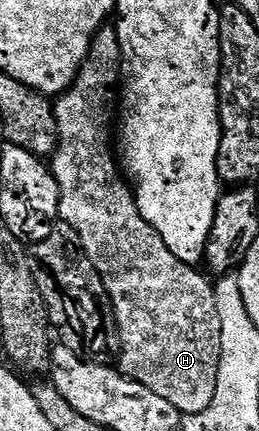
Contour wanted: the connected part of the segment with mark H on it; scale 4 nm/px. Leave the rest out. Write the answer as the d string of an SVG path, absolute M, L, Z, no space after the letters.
M104 24L95 34L91 50L79 66L74 83L54 98L59 142L49 158L49 168L59 188L59 216L62 224L77 231L84 251L105 283L105 291L115 312L119 372L149 387L153 395L161 395L161 399L173 403L179 414L200 413L213 403L221 363L221 319L217 319L215 287L199 274L196 266L181 263L181 259L165 247L165 239L161 239L161 235L157 235L154 227L141 215L134 192L117 164L111 104L117 101L122 65L123 52L114 24Z

